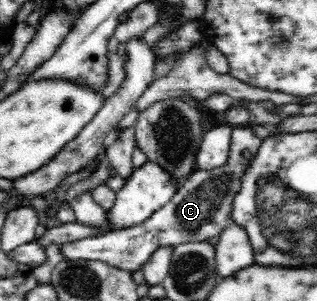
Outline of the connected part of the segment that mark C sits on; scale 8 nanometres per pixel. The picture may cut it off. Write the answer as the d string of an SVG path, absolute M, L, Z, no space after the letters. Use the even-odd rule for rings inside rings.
M233 126L230 150L226 164L212 170L196 169L186 182L179 184L174 196L162 207L150 214L144 222L122 230L108 231L97 237L69 242L62 245L68 260L101 260L111 266L137 271L160 246L177 247L181 244L208 241L219 234L231 222L233 200L242 188L242 177L257 155L262 140L247 126Z

